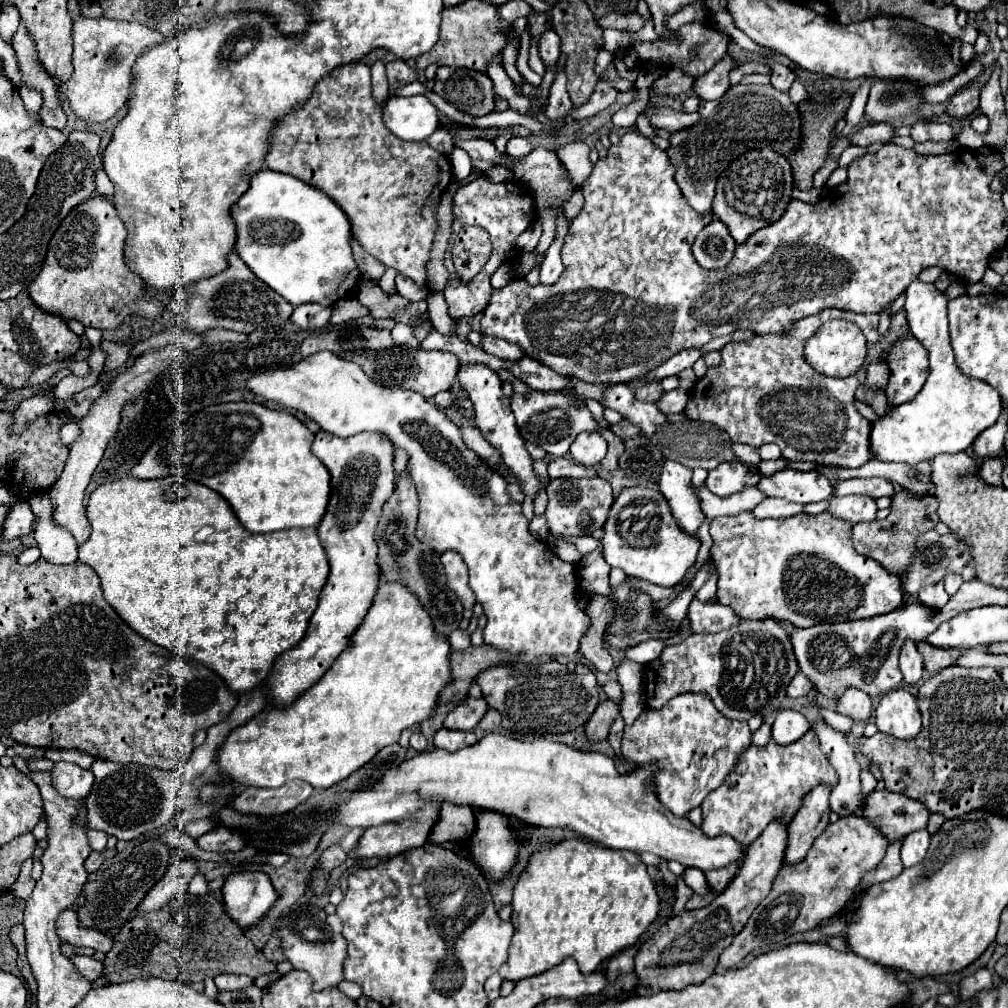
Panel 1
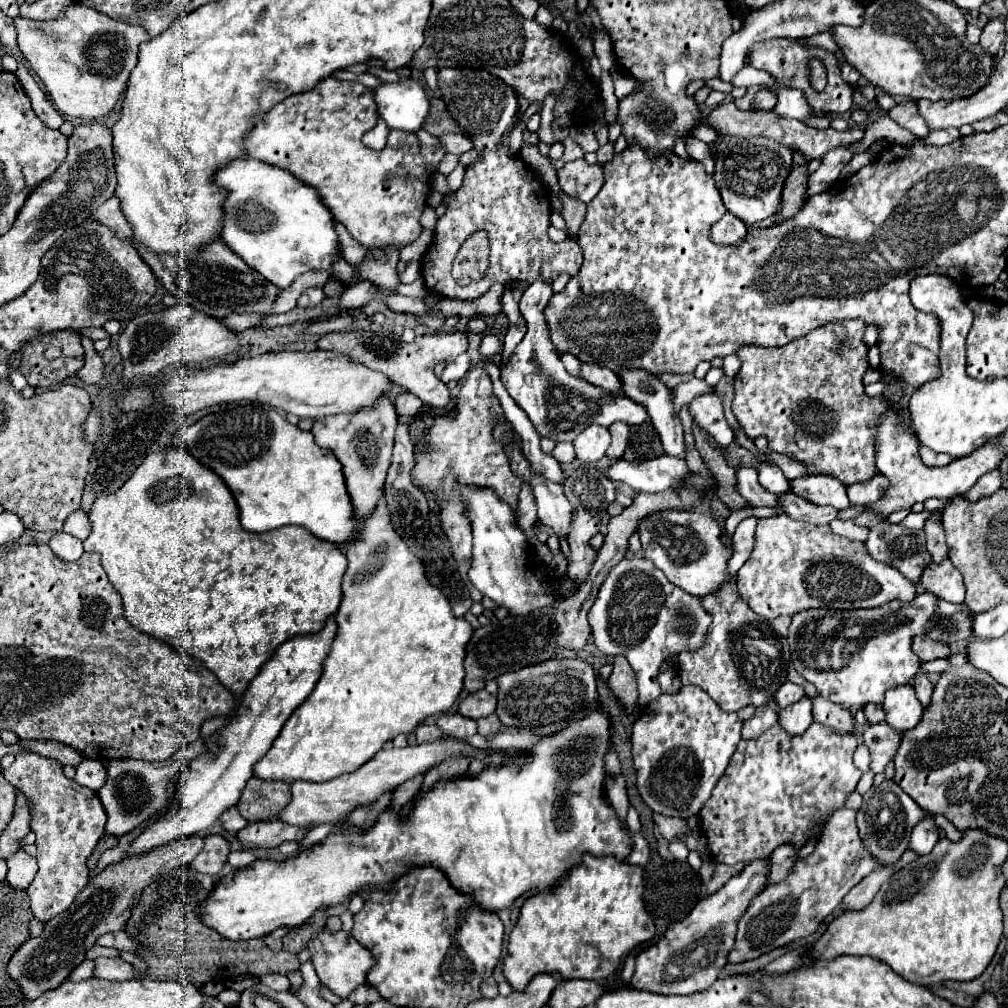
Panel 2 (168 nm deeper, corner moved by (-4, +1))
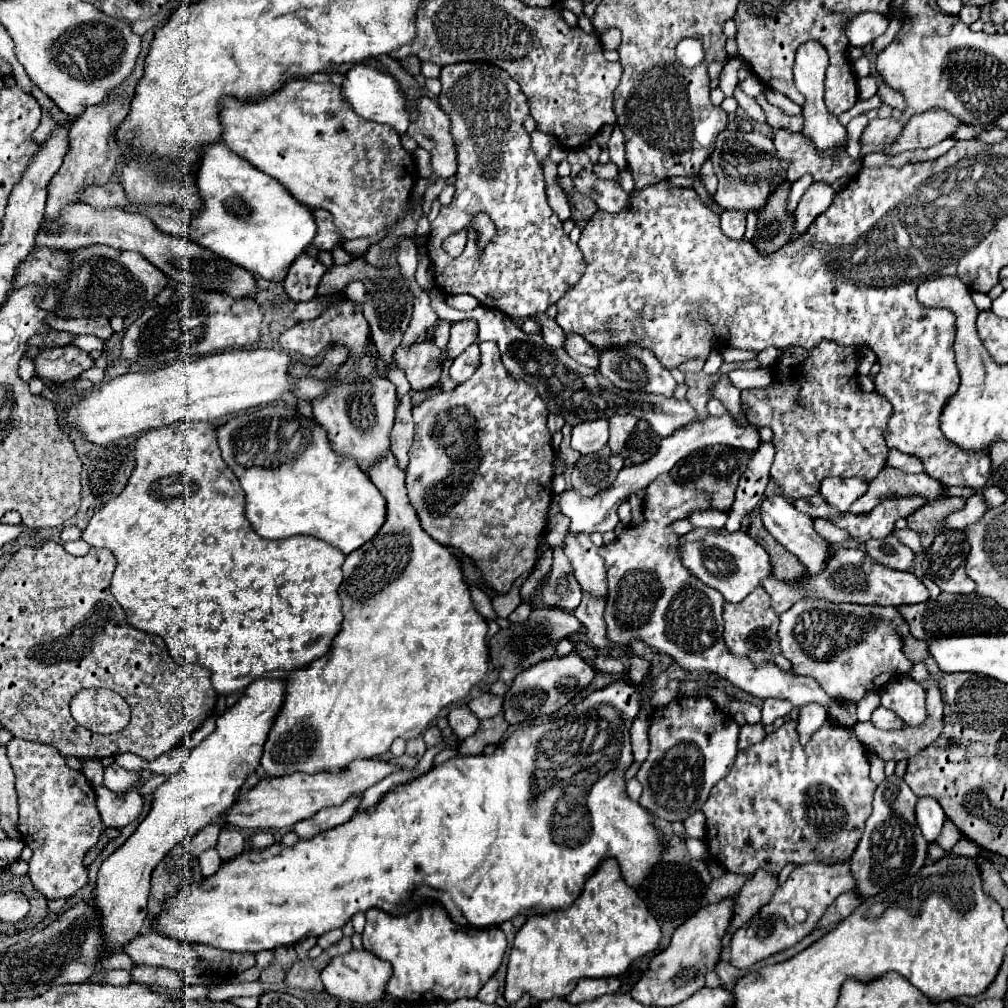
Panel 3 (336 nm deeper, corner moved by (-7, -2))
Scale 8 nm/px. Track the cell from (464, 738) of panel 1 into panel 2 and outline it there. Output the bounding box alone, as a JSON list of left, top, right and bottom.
[436,713,476,739]

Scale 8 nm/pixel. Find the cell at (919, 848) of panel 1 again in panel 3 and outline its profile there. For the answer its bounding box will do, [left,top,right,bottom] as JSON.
[915,796,945,842]

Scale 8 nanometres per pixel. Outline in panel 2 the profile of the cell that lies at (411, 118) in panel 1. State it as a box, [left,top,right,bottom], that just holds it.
[372,77,430,133]

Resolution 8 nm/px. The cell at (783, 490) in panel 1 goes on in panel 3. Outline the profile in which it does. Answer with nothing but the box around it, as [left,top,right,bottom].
[819,478,867,512]

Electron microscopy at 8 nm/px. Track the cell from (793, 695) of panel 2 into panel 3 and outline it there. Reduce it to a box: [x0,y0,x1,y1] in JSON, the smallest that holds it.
[761,698,793,724]

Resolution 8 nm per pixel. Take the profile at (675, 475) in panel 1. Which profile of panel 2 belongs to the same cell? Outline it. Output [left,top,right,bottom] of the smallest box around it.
[618,369,684,459]

